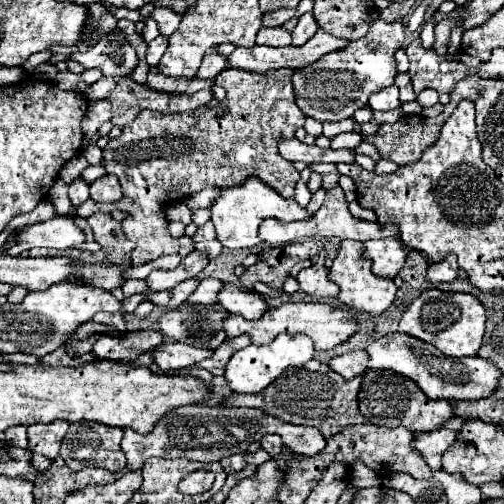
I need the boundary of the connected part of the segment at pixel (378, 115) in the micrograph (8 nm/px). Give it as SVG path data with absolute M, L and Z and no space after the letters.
M401 107L391 110L391 111L374 111L373 117L379 124L384 123L395 123L397 122L401 117L403 117L405 114L403 113L403 110Z

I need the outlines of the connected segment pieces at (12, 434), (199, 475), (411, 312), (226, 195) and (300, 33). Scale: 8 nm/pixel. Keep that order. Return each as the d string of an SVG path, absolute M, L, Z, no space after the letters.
M18 425L9 427L5 431L5 443L9 446L28 449L27 426Z
M195 471L189 473L185 479L182 479L178 485L178 491L185 495L197 495L203 491L209 491L215 481L215 475L207 471Z
M439 289L421 291L421 295L409 305L399 321L399 333L417 337L435 345L447 357L471 357L477 355L485 331L485 309L469 293L445 293Z
M255 177L247 179L245 185L239 185L235 189L233 187L231 189L221 189L221 197L211 207L211 221L215 225L217 239L229 249L245 249L245 247L259 245L261 243L259 225L267 217L273 217L279 223L291 223L291 221L309 219L311 213L307 213L307 209L299 207L295 199L281 197L277 191L271 191L271 187L265 187Z
M305 13L299 17L299 25L293 29L293 41L291 45L303 45L307 43L315 33L317 33L317 23L315 23L315 17L313 13Z

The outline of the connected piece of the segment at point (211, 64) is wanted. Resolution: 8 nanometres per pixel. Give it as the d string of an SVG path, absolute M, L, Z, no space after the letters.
M211 47L211 49L207 49L207 53L205 53L205 57L203 57L203 63L201 63L201 67L199 67L199 75L197 77L201 77L201 79L215 79L221 71L225 71L229 67L229 63L227 63L227 57L223 57L219 51L217 51L217 47Z

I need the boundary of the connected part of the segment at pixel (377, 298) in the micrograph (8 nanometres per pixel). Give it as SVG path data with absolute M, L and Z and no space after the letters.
M344 239L341 241L341 249L333 261L333 267L329 269L329 279L333 283L339 285L339 295L337 299L341 303L345 303L349 309L353 311L365 311L369 315L379 315L385 309L389 309L389 305L395 299L395 283L391 279L383 279L371 273L371 261L359 255L359 249L363 249L363 245L359 241Z

